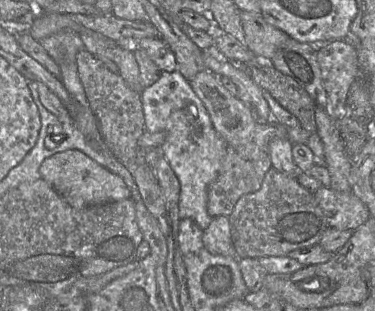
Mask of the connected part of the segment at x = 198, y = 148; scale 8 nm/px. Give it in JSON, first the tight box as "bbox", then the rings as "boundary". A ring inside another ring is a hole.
{"bbox":[140,71,227,230],"boundary":[[[179,71],[162,72],[160,78],[150,87],[140,93],[145,130],[148,133],[163,131],[166,139],[161,151],[180,183],[178,214],[180,219],[192,219],[202,230],[205,230],[213,220],[207,212],[208,186],[217,178],[222,160],[226,154],[227,143],[214,129],[210,116],[201,100]],[[193,103],[196,106],[196,115],[185,115],[184,108]]]}

